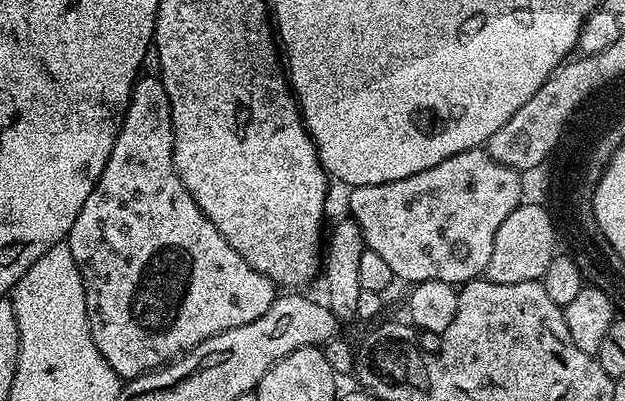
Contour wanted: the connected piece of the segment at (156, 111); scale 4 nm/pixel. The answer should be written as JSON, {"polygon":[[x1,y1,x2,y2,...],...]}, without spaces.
{"polygon":[[141,75,132,87,128,109,124,115,124,121,120,127,120,132,114,142,114,150,110,150,110,158,106,162,106,170,102,170,102,178,90,190,90,198,86,198,86,206,82,206,82,214,74,218,74,226,70,230,66,241,70,246,70,254,74,254,74,262,78,262,80,277,86,290,86,310,88,311,88,321,90,330,94,338,94,346,106,358,110,370,118,374,121,381,127,382,135,380,137,376,145,376,148,372,153,372,155,368,162,368,165,364,173,361,178,356,189,352,194,346,198,346,206,338,210,338,219,332,225,332,238,326,246,326,246,322,254,322,254,318,262,318,266,310,276,301,278,295,277,285,272,283,270,278,258,274,226,238,202,214,202,210,190,198,186,186,178,178,176,167,174,166,174,134,172,133,172,111,170,110,170,98,166,94,166,86,161,82,159,75]]}

